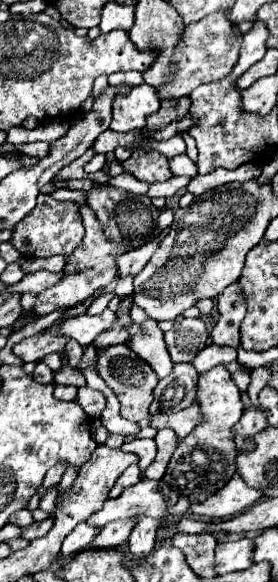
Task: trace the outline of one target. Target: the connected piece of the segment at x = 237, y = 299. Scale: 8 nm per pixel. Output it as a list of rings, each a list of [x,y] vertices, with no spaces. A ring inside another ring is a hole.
[[[237,283],[225,289],[221,297],[217,297],[217,311],[219,311],[219,319],[211,331],[213,343],[239,349],[239,323],[245,317],[245,301],[239,293]]]

